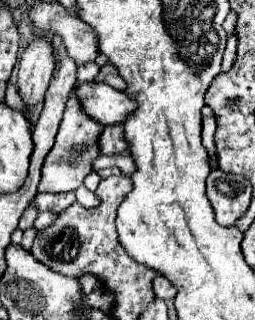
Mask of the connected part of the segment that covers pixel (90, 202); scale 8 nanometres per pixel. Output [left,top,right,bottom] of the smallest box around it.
[75,185,100,209]

